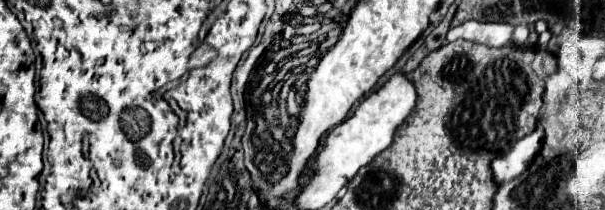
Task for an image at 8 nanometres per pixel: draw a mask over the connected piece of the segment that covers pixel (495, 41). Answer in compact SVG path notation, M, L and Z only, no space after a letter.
M465 21L447 33L447 41L457 41L457 39L467 39L473 43L489 45L489 47L505 47L511 43L513 35L513 25L507 23L483 23L483 21Z

